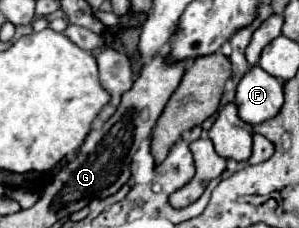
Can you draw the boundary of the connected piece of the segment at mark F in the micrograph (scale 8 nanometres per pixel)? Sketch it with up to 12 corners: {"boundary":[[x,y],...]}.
{"boundary":[[259,66],[237,84],[235,104],[251,126],[279,114],[283,84]]}

